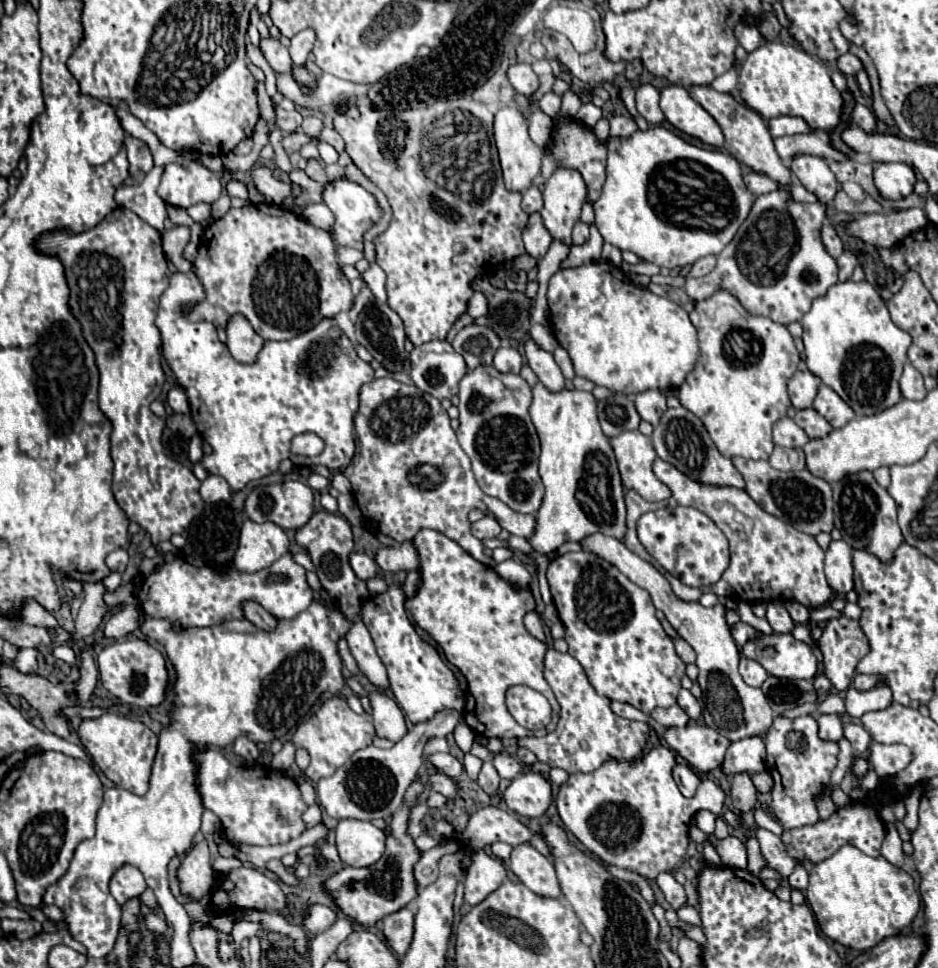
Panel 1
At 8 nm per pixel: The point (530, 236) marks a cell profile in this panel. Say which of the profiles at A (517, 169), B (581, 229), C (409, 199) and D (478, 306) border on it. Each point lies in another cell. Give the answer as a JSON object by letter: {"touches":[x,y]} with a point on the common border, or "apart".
{"A":"apart","B":"apart","C":{"touches":[521,234]},"D":"apart"}

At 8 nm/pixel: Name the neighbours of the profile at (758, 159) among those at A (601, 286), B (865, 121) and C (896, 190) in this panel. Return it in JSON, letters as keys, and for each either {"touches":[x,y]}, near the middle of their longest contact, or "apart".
{"A":"apart","B":"apart","C":"apart"}

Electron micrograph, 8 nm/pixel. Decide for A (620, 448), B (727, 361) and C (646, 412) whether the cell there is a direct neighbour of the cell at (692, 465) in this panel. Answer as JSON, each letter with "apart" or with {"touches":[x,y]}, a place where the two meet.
{"A":{"touches":[653,447]},"B":{"touches":[706,430]},"C":{"touches":[660,417]}}

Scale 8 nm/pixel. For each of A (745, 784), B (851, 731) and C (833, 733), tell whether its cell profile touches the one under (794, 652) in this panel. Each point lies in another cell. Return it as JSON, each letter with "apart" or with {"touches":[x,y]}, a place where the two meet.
{"A":"apart","B":"apart","C":"apart"}

